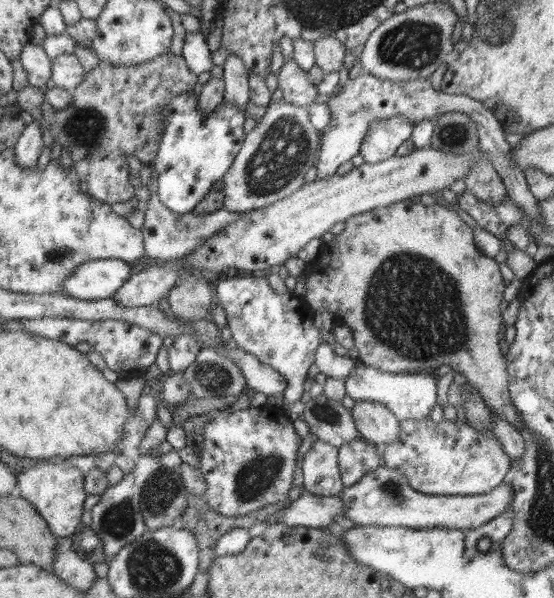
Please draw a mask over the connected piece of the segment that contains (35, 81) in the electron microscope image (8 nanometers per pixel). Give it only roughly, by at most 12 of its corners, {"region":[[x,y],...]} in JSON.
{"region":[[29,42],[20,61],[29,85],[45,92],[52,60],[41,46]]}

